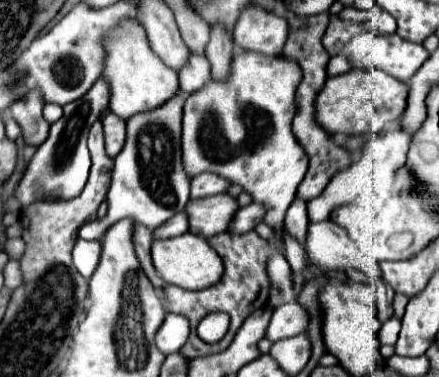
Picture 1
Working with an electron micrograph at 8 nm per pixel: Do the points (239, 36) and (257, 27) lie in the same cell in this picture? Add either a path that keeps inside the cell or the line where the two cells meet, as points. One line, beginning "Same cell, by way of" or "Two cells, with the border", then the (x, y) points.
Same cell, by way of (248, 38)

